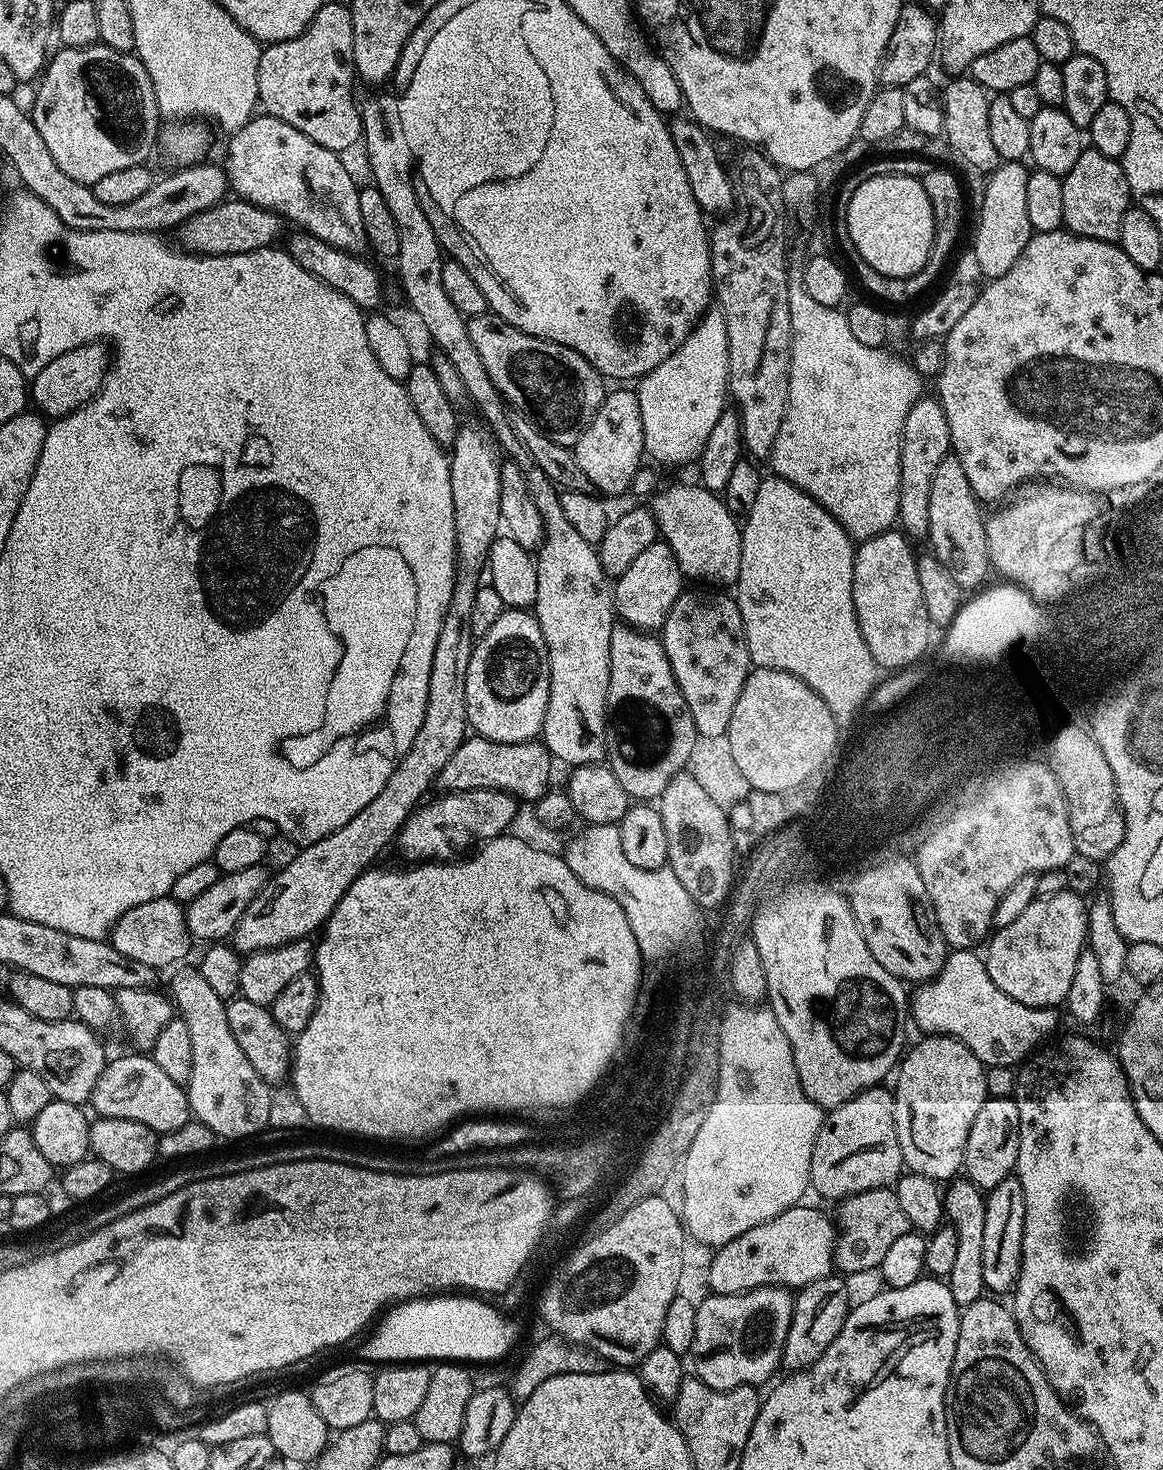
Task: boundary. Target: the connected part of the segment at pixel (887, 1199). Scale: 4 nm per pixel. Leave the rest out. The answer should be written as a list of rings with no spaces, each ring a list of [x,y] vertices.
[[[891,1187],[871,1188],[847,1196],[839,1208],[840,1220],[838,1216],[834,1264],[841,1273],[879,1269],[882,1258],[886,1258],[886,1250],[890,1250],[890,1245],[902,1234],[913,1231],[910,1218],[902,1210],[901,1203],[898,1202],[895,1191]]]

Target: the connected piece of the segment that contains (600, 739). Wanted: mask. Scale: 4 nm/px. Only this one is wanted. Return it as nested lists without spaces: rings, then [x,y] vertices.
[[[539,470],[528,472],[528,485],[530,486],[530,494],[534,498],[534,506],[538,506],[538,510],[544,519],[544,542],[540,545],[535,553],[536,569],[538,570],[538,598],[534,605],[534,615],[538,626],[544,635],[544,641],[548,647],[548,661],[550,662],[550,698],[546,706],[546,718],[544,719],[544,730],[542,733],[542,743],[548,752],[557,761],[560,760],[567,766],[579,766],[581,764],[598,764],[605,758],[604,756],[604,712],[608,708],[608,683],[610,682],[610,634],[614,625],[617,623],[618,617],[615,608],[612,607],[612,590],[613,585],[610,583],[610,577],[604,573],[604,568],[600,564],[600,553],[590,542],[586,542],[586,538],[582,538],[582,534],[578,534],[578,530],[574,530],[574,526],[570,526],[566,514],[562,514],[562,506],[560,505],[560,492],[557,485],[548,479],[548,475]]]

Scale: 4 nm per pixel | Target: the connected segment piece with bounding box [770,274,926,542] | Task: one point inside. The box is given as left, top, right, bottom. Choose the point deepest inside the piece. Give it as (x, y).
(840, 441)

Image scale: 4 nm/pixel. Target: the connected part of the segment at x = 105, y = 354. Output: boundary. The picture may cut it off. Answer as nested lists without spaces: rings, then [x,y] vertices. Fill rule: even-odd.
[[[104,342],[83,344],[74,350],[66,350],[66,354],[58,354],[54,362],[46,362],[40,373],[31,377],[30,400],[33,405],[36,403],[35,411],[51,418],[73,415],[96,397],[108,379],[109,367],[110,348]]]

